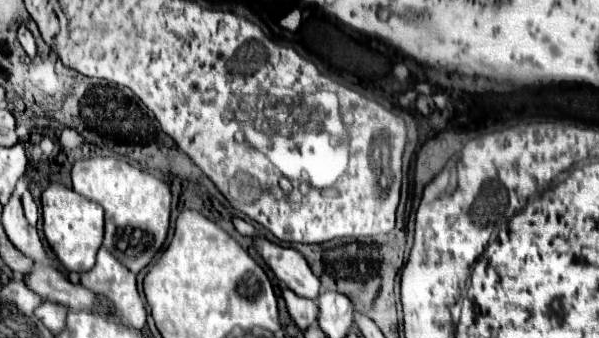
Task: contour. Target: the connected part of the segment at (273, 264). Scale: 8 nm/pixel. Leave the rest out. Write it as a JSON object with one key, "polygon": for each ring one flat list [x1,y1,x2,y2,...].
{"polygon":[[255,237,253,247,259,251,263,261,275,273,275,277,285,283,293,293,307,299,317,299,321,291,319,279,309,269,305,257,293,247,281,247,265,237]]}

